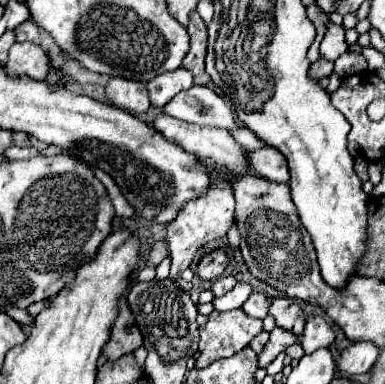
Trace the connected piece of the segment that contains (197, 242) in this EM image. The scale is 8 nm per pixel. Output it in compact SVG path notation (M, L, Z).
M211 177L211 183L203 197L195 197L187 201L187 205L183 205L177 217L167 225L167 243L171 251L171 281L179 281L181 271L185 271L191 265L197 249L201 249L213 239L227 235L227 229L233 223L233 207L235 199L231 185L225 181L215 181L215 177Z

